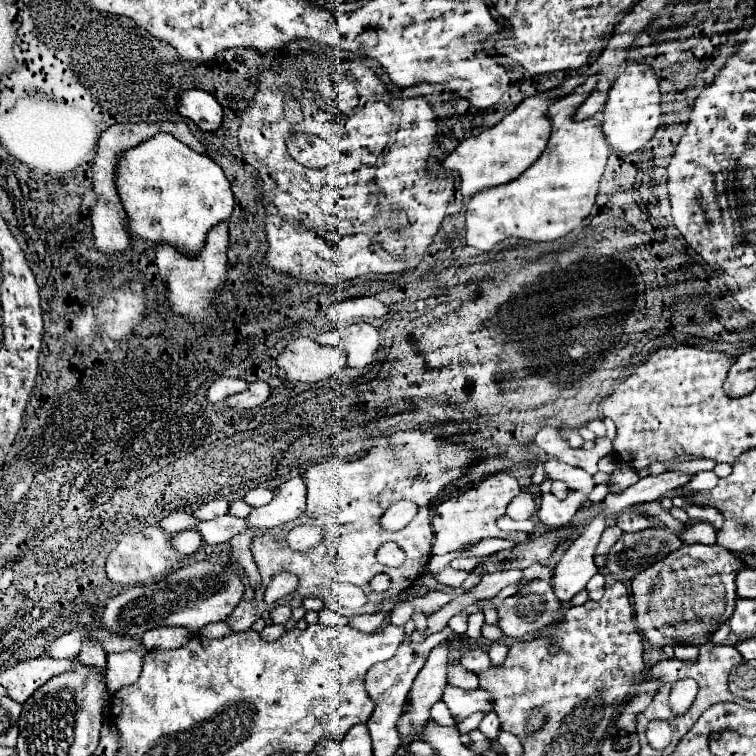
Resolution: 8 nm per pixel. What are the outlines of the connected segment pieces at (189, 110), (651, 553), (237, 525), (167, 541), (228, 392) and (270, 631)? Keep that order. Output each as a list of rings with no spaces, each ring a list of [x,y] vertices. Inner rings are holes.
[[[190,90],[182,94],[178,104],[182,116],[196,122],[198,128],[206,132],[216,132],[224,122],[224,110],[218,100],[204,90]]]
[[[646,528],[640,532],[624,532],[620,540],[612,546],[612,550],[606,554],[606,570],[614,574],[618,580],[632,580],[638,572],[646,570],[650,564],[662,560],[670,552],[682,546],[682,540],[668,528]]]
[[[232,514],[202,522],[196,526],[196,530],[202,534],[202,540],[208,544],[222,544],[222,542],[230,542],[234,536],[242,534],[248,528],[248,520],[246,518],[236,518]]]
[[[148,526],[142,532],[126,534],[120,544],[110,552],[106,560],[106,574],[112,582],[124,586],[136,586],[140,582],[148,582],[154,578],[168,576],[174,568],[180,568],[180,556],[172,548],[172,536],[164,532],[160,526]]]
[[[220,378],[220,380],[214,380],[206,392],[206,398],[208,402],[212,404],[218,404],[222,402],[224,398],[232,396],[232,394],[238,394],[238,392],[244,392],[248,388],[248,384],[240,378]]]
[[[268,624],[262,632],[260,632],[260,636],[264,638],[264,640],[278,640],[282,634],[286,632],[286,628],[282,626],[282,624]]]

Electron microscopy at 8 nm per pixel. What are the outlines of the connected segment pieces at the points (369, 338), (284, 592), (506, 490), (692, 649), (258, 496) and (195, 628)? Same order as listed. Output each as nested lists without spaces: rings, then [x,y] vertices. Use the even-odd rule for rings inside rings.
[[[366,322],[318,334],[316,342],[322,346],[344,348],[348,354],[348,366],[352,368],[364,368],[374,362],[374,352],[380,348],[378,330]]]
[[[278,572],[272,576],[266,592],[264,592],[264,600],[268,604],[292,594],[298,588],[298,576],[294,576],[292,572]]]
[[[498,472],[492,474],[488,478],[484,478],[482,482],[474,484],[468,490],[462,490],[454,496],[448,496],[446,500],[442,500],[440,504],[436,504],[432,508],[432,528],[434,528],[434,546],[432,546],[432,554],[438,552],[454,552],[460,546],[466,546],[468,542],[478,542],[482,538],[504,538],[510,542],[526,542],[530,540],[530,534],[526,532],[502,532],[496,528],[496,520],[500,516],[506,514],[506,508],[510,504],[510,500],[514,496],[518,496],[522,492],[518,480],[506,472]]]
[[[674,646],[674,654],[678,660],[684,660],[684,662],[696,662],[698,660],[698,648],[696,646]]]
[[[254,488],[244,496],[244,502],[248,502],[250,506],[262,506],[262,504],[268,504],[272,498],[274,498],[274,490]]]
[[[196,562],[172,572],[166,580],[128,588],[126,592],[112,598],[102,612],[102,626],[112,634],[142,636],[150,628],[160,626],[184,626],[192,632],[200,632],[210,622],[224,620],[240,602],[244,586],[240,576],[220,564]]]

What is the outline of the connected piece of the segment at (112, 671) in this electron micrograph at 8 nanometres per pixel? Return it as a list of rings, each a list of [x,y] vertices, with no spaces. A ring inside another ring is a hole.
[[[144,648],[138,650],[126,650],[120,654],[108,654],[108,666],[106,666],[106,686],[108,692],[114,694],[118,688],[134,684],[142,672],[144,662]]]

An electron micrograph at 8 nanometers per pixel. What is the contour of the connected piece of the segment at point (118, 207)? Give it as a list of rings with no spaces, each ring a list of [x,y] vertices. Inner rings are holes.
[[[138,122],[138,124],[114,124],[106,132],[102,132],[102,136],[98,140],[98,152],[96,152],[96,158],[94,158],[94,164],[92,164],[92,182],[94,182],[94,192],[98,196],[98,204],[92,208],[92,228],[94,228],[94,244],[96,244],[96,250],[102,252],[104,256],[118,256],[118,254],[126,252],[130,248],[130,244],[132,244],[130,242],[130,232],[128,232],[128,214],[126,214],[126,210],[122,206],[122,200],[118,196],[118,188],[116,188],[116,164],[118,164],[118,158],[126,150],[130,150],[130,148],[134,148],[134,146],[150,140],[158,132],[168,132],[176,140],[180,140],[186,146],[190,146],[192,150],[196,150],[198,154],[206,154],[206,148],[194,138],[194,134],[190,132],[190,128],[184,122],[178,122],[178,124],[174,124],[174,122],[162,122],[162,124],[142,124],[142,122]]]

